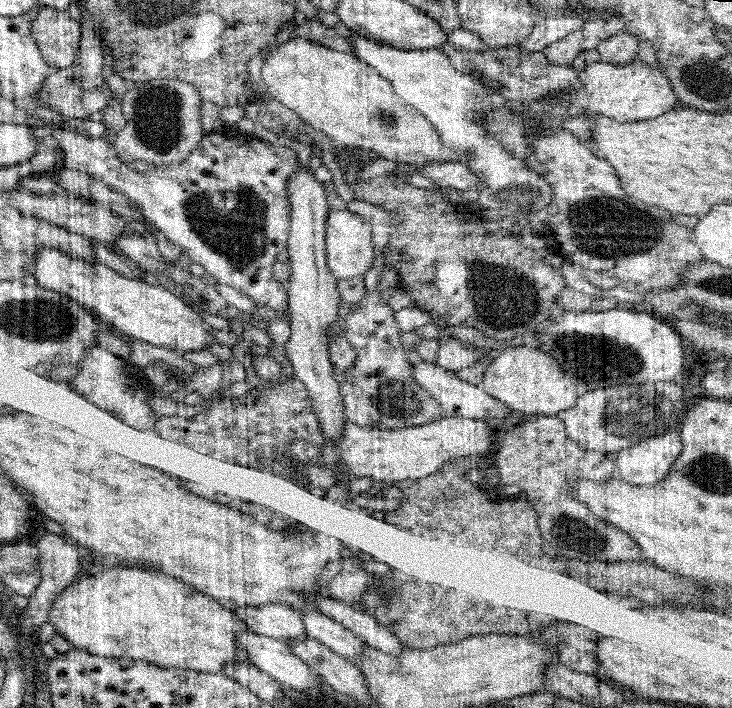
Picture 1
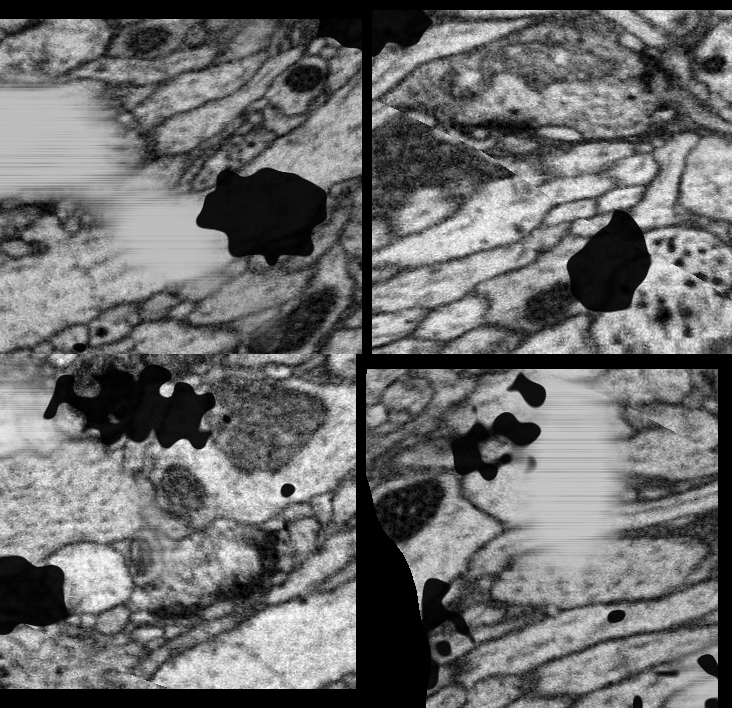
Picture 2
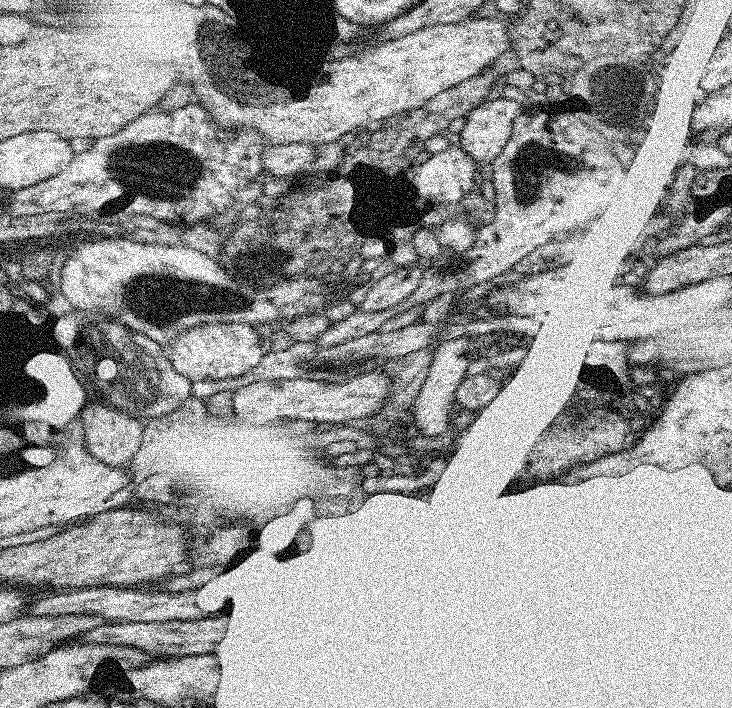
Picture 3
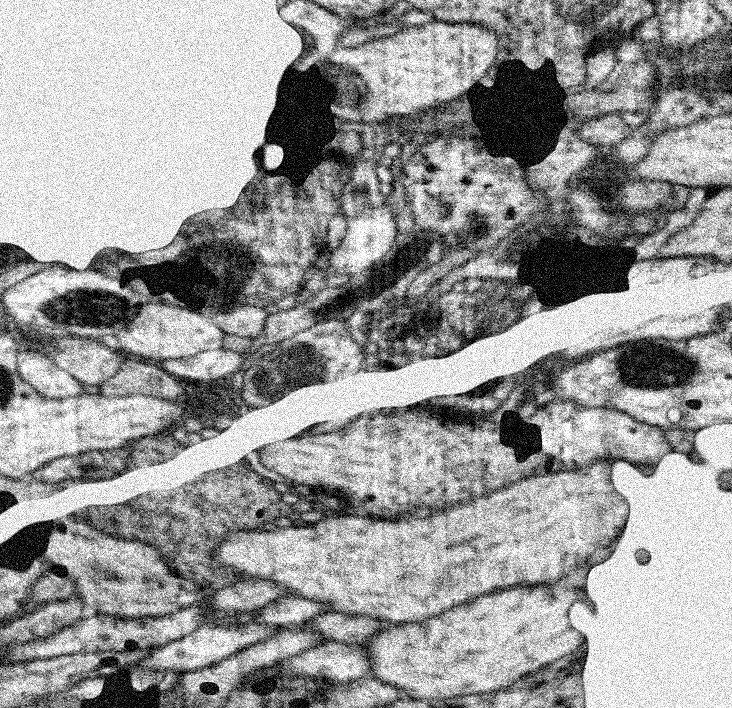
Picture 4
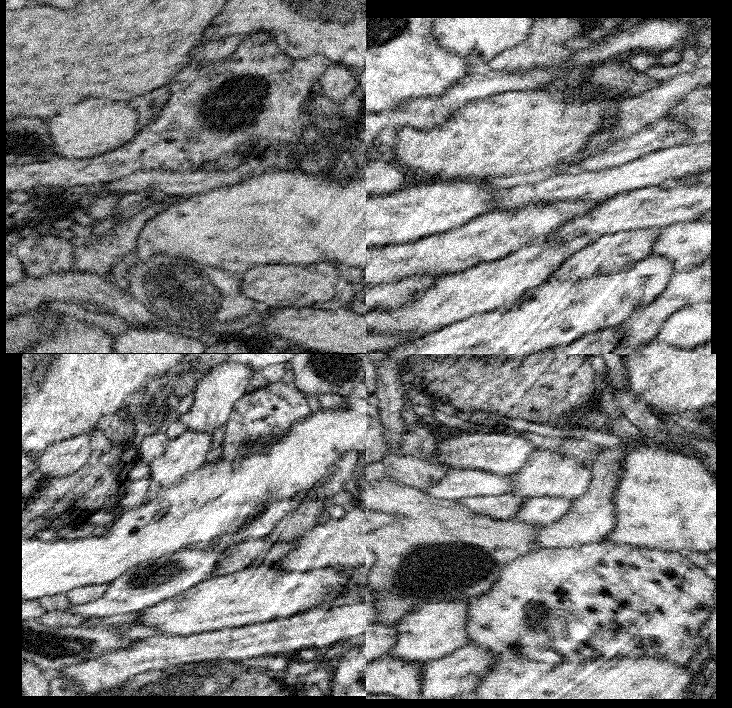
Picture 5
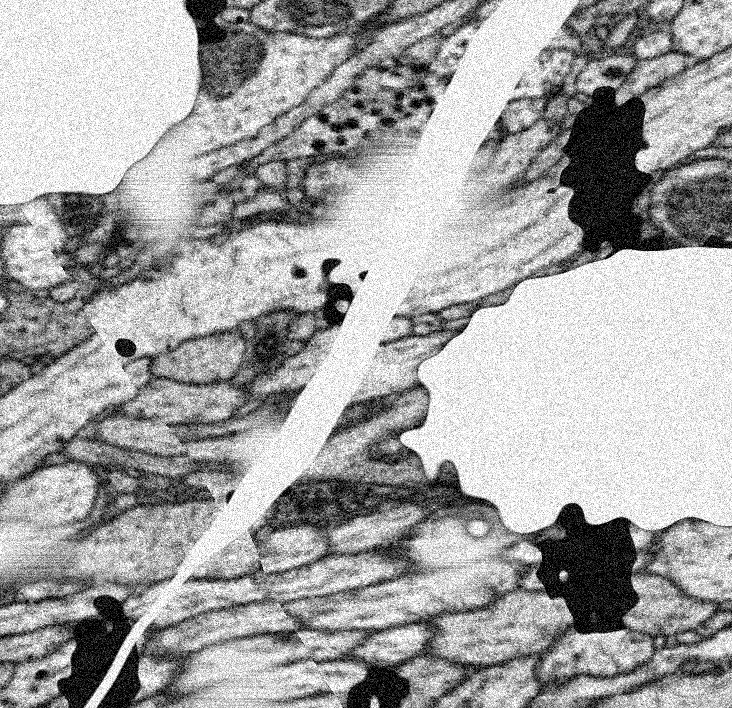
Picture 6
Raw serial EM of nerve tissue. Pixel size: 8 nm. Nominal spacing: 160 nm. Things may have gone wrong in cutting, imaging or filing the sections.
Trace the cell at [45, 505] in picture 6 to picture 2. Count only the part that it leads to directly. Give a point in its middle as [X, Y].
[513, 496]

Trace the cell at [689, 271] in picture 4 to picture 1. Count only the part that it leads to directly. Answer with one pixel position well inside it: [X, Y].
[150, 313]

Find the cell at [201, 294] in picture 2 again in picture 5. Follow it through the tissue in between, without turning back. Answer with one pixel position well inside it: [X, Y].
[306, 515]

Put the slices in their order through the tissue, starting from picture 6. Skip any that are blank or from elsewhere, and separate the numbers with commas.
6, 2, 5, 3, 1, 4

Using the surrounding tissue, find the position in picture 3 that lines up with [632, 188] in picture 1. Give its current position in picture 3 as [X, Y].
[146, 123]

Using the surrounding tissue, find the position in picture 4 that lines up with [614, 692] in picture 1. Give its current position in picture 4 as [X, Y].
[51, 610]

